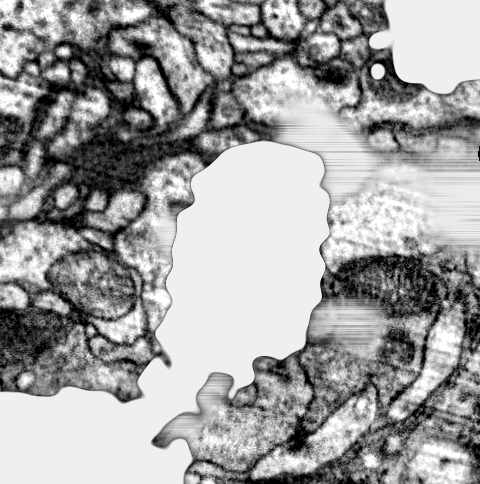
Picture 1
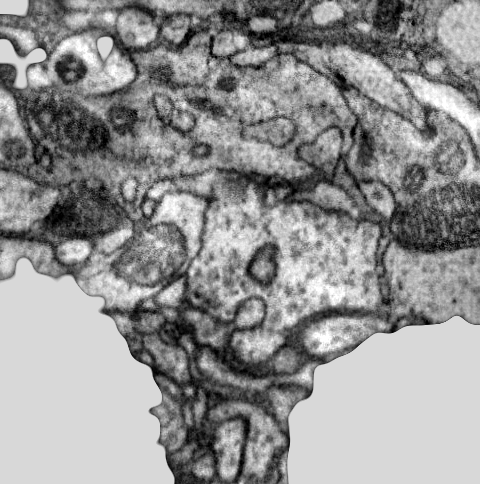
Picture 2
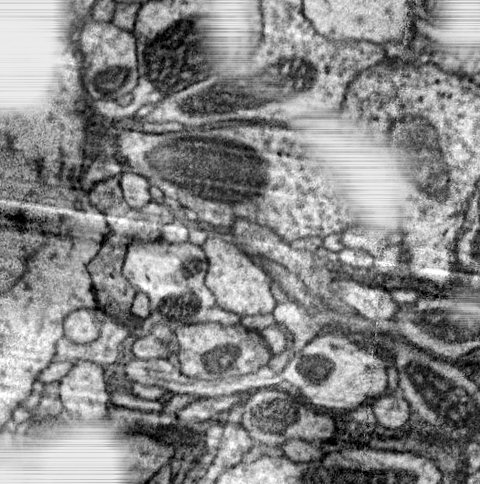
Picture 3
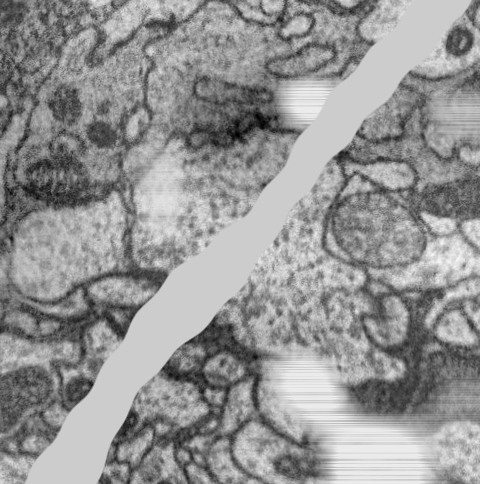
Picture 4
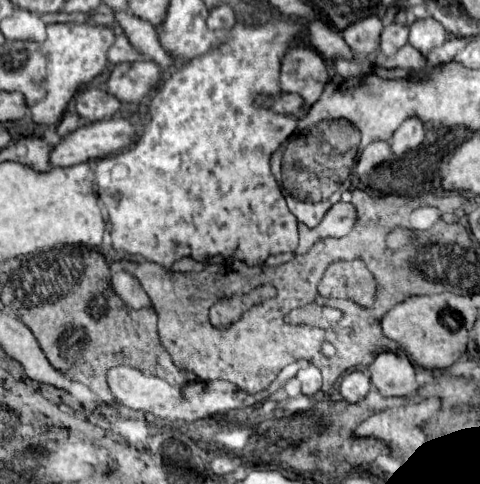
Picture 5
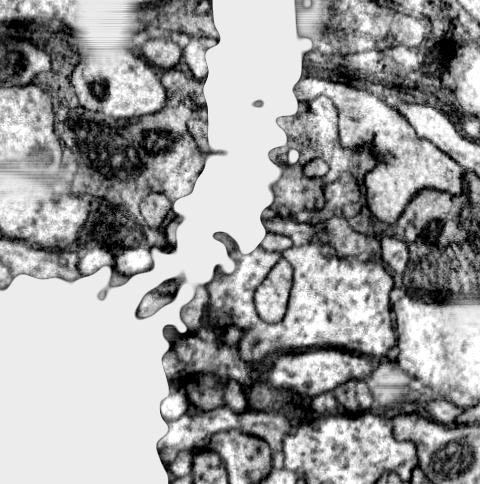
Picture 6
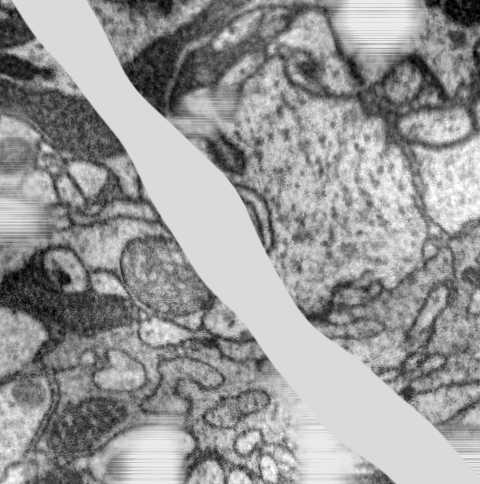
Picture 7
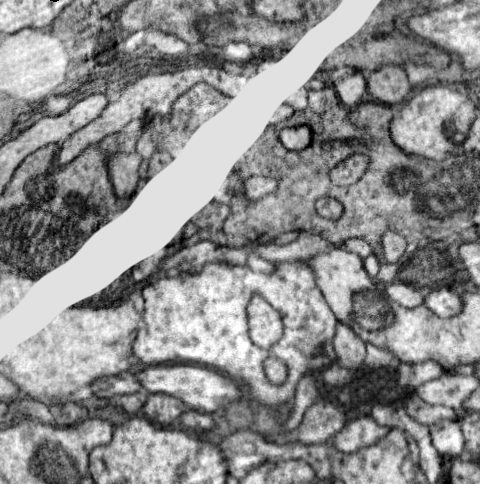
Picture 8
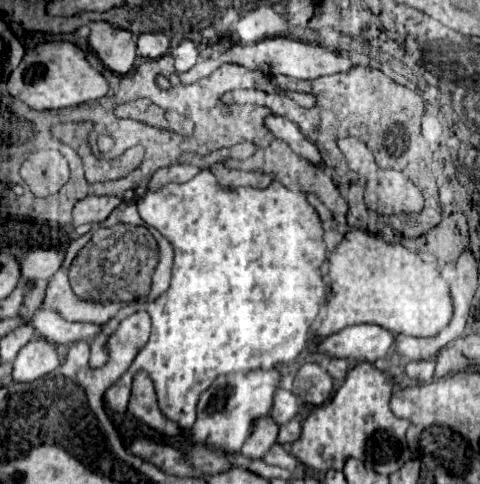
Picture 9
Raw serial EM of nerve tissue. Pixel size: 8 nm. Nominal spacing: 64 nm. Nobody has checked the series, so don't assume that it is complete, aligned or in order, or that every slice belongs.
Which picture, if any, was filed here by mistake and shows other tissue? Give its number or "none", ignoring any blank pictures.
3

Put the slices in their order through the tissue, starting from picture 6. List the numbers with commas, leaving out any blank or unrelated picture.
6, 8, 2, 1, 5, 4, 7, 9

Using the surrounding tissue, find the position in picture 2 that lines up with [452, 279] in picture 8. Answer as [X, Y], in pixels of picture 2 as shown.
[71, 224]

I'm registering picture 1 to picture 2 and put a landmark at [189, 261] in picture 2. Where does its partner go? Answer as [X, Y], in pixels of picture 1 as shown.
[129, 274]

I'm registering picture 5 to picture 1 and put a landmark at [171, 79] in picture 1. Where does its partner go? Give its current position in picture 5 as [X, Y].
[171, 0]

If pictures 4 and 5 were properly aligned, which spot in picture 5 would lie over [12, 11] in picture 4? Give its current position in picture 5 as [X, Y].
[51, 452]

